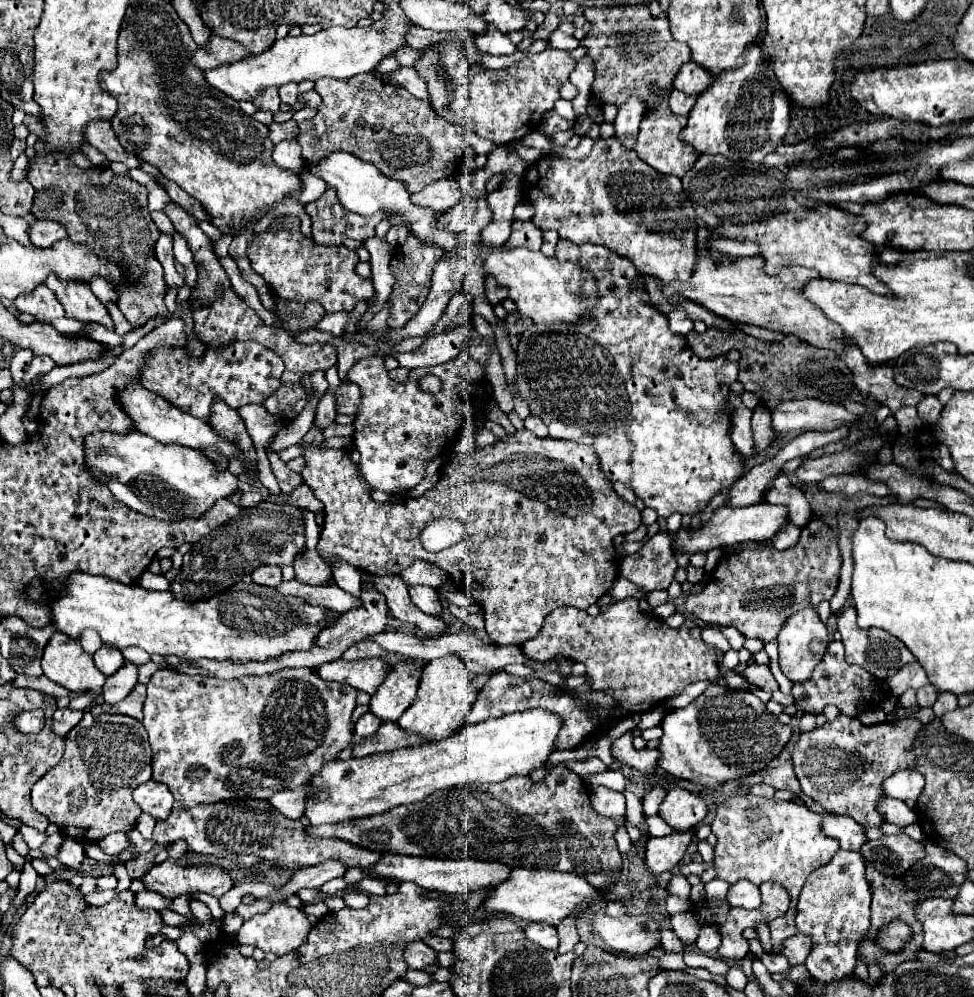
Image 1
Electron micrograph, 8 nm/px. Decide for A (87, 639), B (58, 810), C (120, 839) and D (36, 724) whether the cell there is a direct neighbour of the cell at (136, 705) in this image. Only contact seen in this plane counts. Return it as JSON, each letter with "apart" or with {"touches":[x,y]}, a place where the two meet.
{"A":"apart","B":{"touches":[121,714]},"C":"apart","D":"apart"}

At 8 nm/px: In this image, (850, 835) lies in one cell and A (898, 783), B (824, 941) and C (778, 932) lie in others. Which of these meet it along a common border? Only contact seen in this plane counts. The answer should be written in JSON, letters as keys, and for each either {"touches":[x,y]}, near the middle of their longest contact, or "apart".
{"A":"apart","B":{"touches":[849,850]},"C":{"touches":[827,834]}}

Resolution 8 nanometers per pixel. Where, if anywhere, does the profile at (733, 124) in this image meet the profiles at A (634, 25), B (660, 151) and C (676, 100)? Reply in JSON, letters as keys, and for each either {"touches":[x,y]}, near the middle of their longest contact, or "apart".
{"A":{"touches":[678,71]},"B":{"touches":[685,142]},"C":{"touches":[688,94]}}

